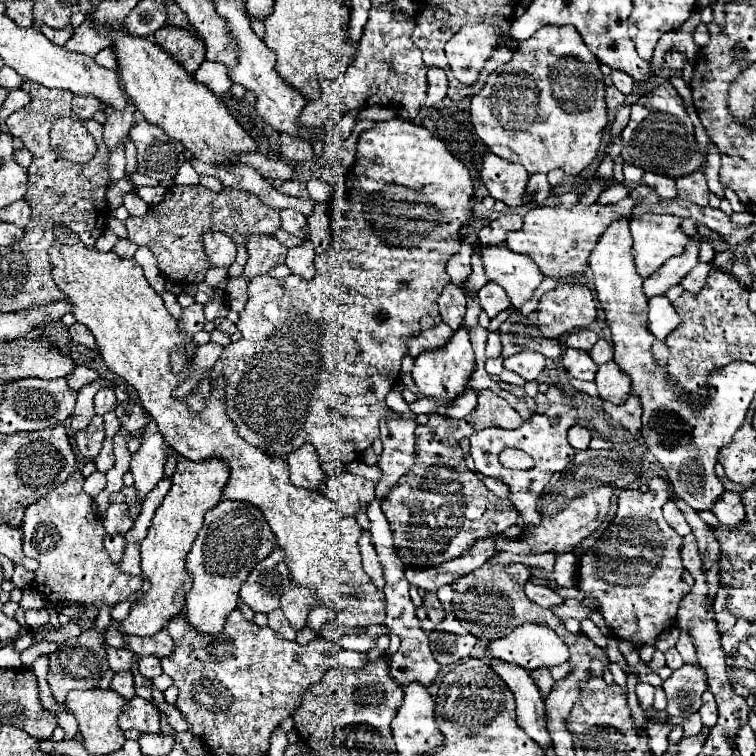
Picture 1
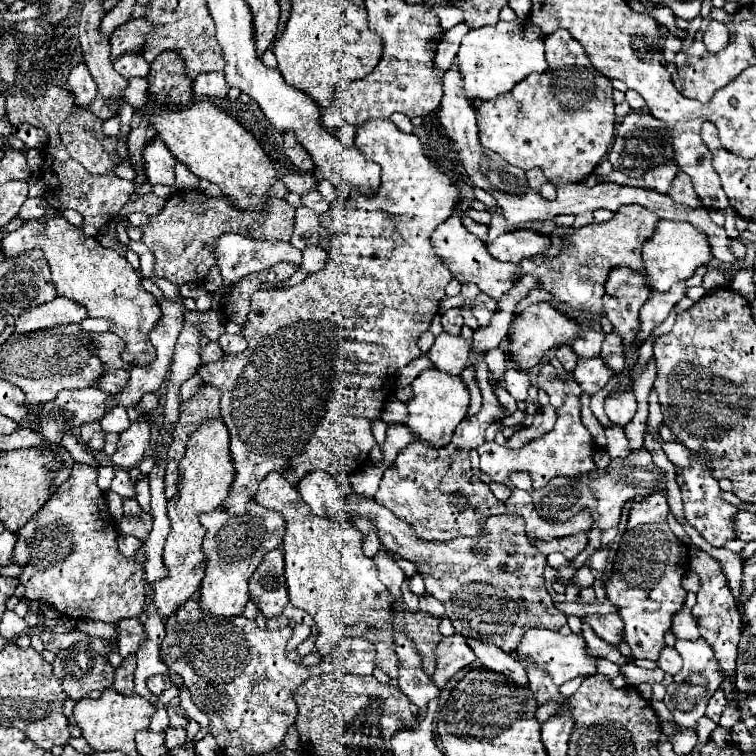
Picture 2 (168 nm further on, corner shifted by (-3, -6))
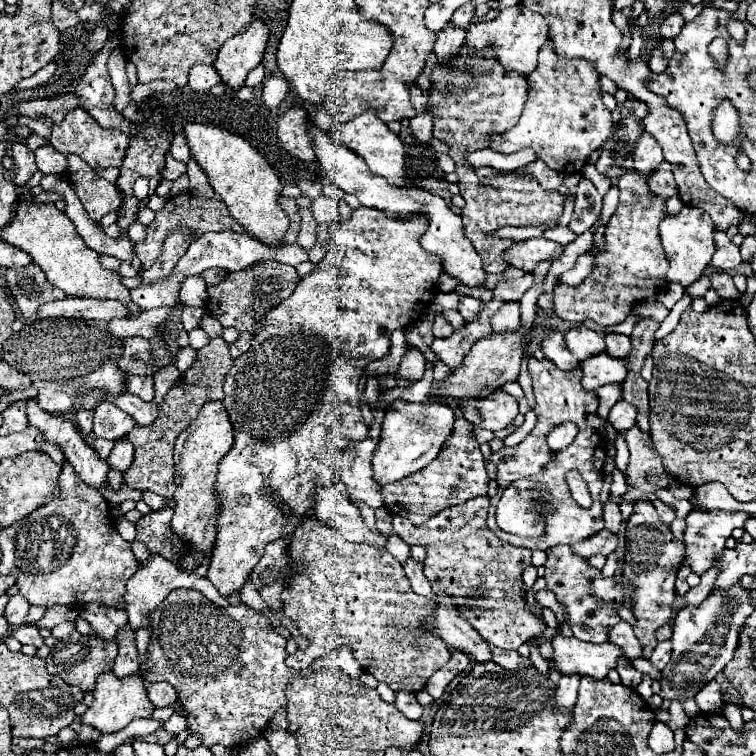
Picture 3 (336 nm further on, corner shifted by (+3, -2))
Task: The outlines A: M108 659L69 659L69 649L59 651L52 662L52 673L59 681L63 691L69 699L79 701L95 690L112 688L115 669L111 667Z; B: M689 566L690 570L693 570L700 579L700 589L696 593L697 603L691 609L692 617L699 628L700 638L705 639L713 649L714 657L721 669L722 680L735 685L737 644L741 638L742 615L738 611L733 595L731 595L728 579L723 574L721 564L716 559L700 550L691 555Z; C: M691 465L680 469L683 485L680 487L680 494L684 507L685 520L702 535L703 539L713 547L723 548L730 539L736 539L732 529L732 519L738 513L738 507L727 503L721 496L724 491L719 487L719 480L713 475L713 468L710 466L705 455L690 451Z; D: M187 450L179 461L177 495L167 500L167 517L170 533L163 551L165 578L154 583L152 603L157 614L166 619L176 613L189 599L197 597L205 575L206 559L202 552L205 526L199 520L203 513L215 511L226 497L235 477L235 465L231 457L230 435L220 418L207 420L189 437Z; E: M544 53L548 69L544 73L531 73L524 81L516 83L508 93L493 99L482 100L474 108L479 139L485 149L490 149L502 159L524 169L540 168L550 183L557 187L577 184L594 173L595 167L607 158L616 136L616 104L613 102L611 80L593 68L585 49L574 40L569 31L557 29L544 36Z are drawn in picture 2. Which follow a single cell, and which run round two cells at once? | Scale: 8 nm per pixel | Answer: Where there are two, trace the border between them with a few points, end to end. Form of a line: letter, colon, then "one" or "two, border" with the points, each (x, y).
A: one
B: one
C: one
D: one
E: one

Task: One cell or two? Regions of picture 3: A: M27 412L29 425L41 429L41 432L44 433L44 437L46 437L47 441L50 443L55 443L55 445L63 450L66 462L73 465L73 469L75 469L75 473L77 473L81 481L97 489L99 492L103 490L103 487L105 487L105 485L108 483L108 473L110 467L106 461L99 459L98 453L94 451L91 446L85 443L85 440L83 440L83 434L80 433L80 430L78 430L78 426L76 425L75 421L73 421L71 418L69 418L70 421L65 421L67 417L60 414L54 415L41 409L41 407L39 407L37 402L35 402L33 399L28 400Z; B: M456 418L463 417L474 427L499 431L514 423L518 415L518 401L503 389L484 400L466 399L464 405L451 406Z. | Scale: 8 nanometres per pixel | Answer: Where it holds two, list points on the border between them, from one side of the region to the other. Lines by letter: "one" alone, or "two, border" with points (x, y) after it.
A: one
B: one

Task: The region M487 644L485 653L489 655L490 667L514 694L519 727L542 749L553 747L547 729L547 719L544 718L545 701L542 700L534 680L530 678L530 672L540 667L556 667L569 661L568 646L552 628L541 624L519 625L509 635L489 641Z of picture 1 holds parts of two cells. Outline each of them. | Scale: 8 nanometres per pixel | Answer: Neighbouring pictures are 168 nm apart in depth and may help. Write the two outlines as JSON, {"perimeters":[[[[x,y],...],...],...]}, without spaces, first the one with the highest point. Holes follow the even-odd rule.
{"perimeters":[[[[541,624],[519,625],[501,639],[489,641],[485,653],[508,663],[515,663],[527,671],[540,667],[556,667],[569,661],[569,648],[563,639],[549,626]]],[[[489,656],[489,660],[490,667],[514,694],[519,727],[542,749],[553,747],[547,719],[544,718],[545,701],[542,700],[534,680],[530,678],[530,672],[515,663],[501,661],[493,656]]]]}

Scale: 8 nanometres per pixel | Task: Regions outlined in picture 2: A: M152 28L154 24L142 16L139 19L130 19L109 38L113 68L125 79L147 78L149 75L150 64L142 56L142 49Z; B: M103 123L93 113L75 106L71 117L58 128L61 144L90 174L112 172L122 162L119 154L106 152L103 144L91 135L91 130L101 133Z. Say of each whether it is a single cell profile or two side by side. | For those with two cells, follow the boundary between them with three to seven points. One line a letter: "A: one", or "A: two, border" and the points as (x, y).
A: two, border (141, 54), (135, 51), (123, 52), (112, 59)
B: one

